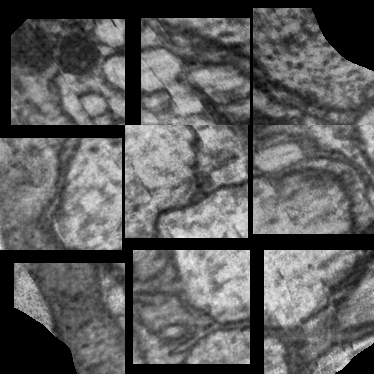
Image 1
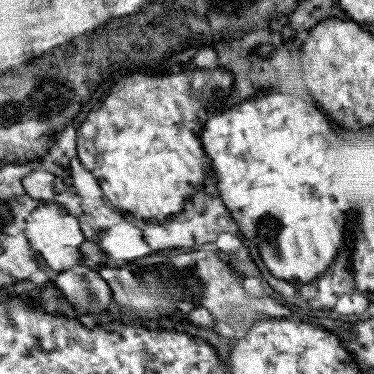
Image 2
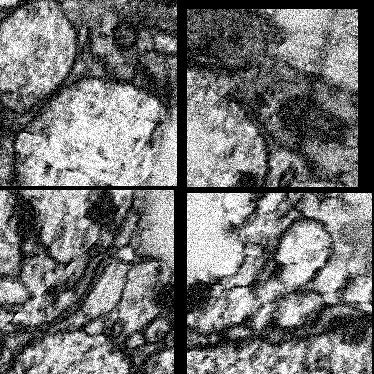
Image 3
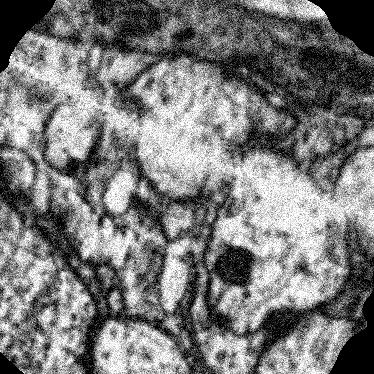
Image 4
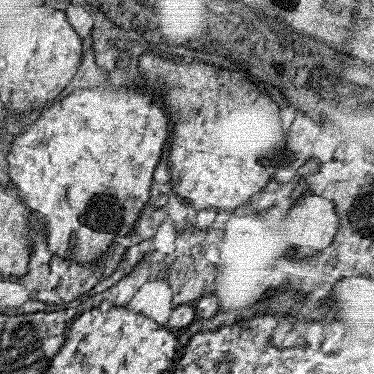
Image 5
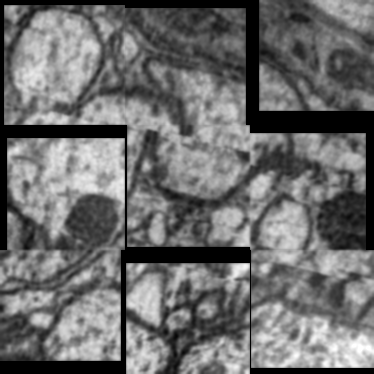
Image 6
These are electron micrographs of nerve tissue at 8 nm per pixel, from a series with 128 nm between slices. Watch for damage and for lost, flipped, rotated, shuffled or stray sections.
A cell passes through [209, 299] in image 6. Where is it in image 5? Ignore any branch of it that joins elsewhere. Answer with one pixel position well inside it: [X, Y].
[205, 308]

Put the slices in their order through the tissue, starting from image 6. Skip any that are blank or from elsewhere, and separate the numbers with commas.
6, 5, 4, 3, 2, 1

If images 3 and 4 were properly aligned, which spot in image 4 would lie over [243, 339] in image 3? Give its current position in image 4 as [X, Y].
[52, 241]

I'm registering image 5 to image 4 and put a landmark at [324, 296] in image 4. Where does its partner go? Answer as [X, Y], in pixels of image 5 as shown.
[18, 179]

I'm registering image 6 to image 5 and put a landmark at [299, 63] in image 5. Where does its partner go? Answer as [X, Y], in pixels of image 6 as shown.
[324, 51]

